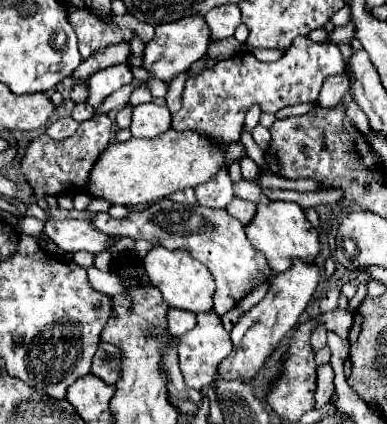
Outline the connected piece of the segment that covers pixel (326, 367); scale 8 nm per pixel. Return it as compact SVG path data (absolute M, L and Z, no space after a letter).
M323 364L321 368L317 368L317 392L315 392L317 408L325 406L331 400L331 398L325 398L325 396L331 396L333 390L335 390L333 378L335 378L335 372L333 372L331 364Z

